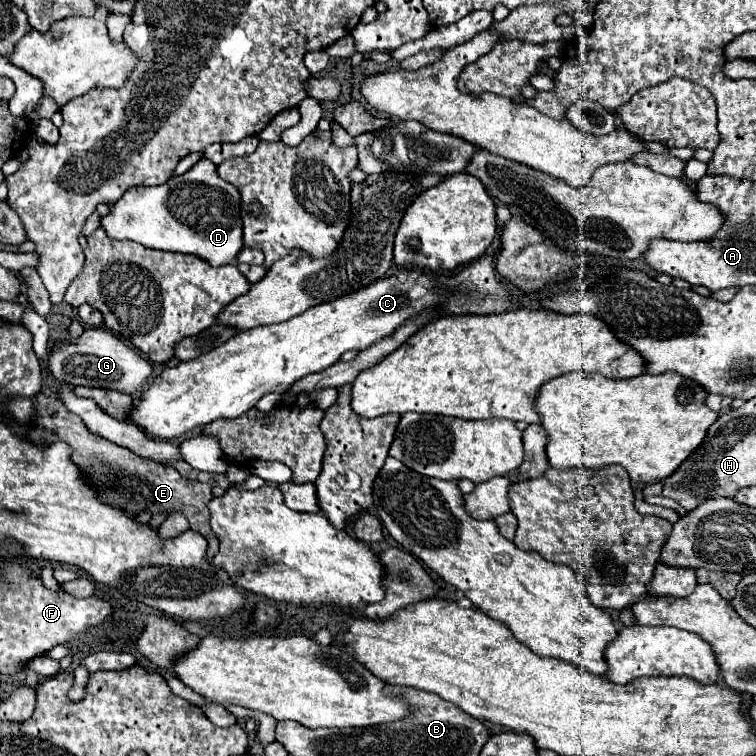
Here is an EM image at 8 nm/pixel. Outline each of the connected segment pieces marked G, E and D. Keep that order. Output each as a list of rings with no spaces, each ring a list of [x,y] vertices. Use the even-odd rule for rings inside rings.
[[[86,328],[82,338],[72,344],[66,330],[58,334],[58,338],[64,338],[66,344],[60,350],[54,350],[48,358],[48,368],[54,374],[56,380],[76,388],[76,386],[88,386],[88,388],[106,388],[106,390],[118,390],[128,396],[136,396],[144,382],[154,372],[152,362],[142,358],[136,350],[128,348],[124,342],[120,342],[114,334],[106,332],[104,328]]]
[[[40,394],[36,398],[36,418],[34,418],[34,436],[38,436],[38,430],[52,432],[58,440],[70,444],[72,462],[82,472],[88,486],[96,490],[96,496],[100,502],[124,510],[128,516],[138,516],[140,512],[148,510],[152,514],[166,514],[172,516],[176,512],[184,514],[190,522],[190,530],[202,534],[208,542],[206,560],[210,562],[218,552],[218,540],[214,532],[210,530],[208,518],[208,502],[212,500],[212,488],[198,480],[182,478],[174,468],[156,464],[154,460],[140,460],[140,456],[128,452],[126,448],[120,448],[118,444],[112,444],[110,440],[104,440],[102,436],[96,436],[88,430],[88,426],[80,420],[80,416],[72,414],[58,398],[48,398]]]
[[[208,158],[198,160],[186,174],[170,178],[162,186],[132,186],[110,208],[110,214],[102,218],[102,228],[114,240],[134,240],[142,246],[156,250],[170,250],[182,254],[194,254],[206,258],[212,266],[224,266],[232,262],[242,250],[242,218],[240,218],[240,190],[226,180],[220,180],[216,164]]]

